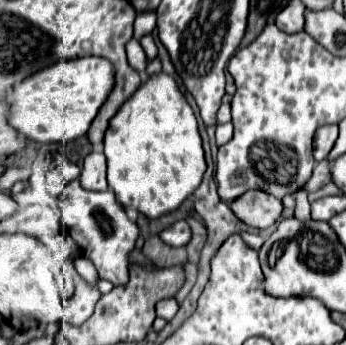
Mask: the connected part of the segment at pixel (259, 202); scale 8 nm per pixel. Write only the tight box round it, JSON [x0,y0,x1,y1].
[231,190,283,228]

